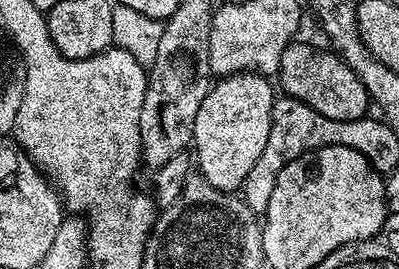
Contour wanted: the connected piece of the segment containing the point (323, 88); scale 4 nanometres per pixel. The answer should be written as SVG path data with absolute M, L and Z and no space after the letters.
M295 40L291 42L290 47L284 52L280 64L278 65L278 75L276 78L277 85L282 85L281 93L287 98L295 98L304 104L308 104L316 112L320 112L320 116L328 116L332 120L356 120L357 118L367 117L368 108L371 109L370 93L364 88L364 84L360 80L360 76L356 76L356 72L352 68L348 68L348 64L344 64L342 59L333 52L326 52L326 55L317 54L308 43L303 40Z

